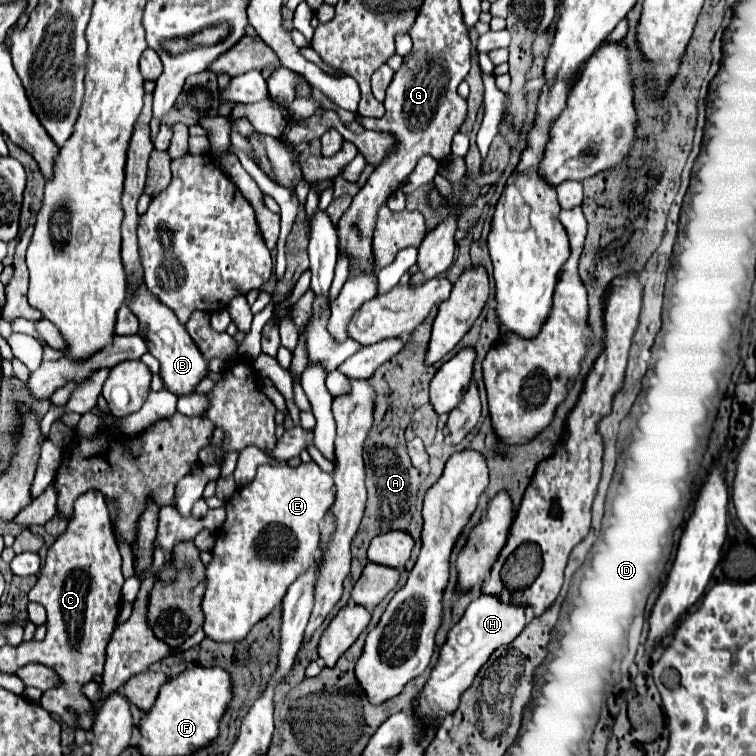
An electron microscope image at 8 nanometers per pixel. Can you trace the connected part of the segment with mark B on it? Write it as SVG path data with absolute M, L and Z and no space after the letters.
M139 288L139 296L135 296L135 300L131 300L129 304L131 312L139 318L139 332L141 336L147 340L147 346L149 346L149 352L159 360L161 364L161 370L159 370L159 376L163 380L163 386L165 390L169 390L171 394L175 396L187 396L187 394L193 394L197 384L207 376L207 360L203 358L203 354L199 352L199 348L195 346L195 342L191 340L191 336L187 334L185 326L175 322L175 314L159 304L145 288Z

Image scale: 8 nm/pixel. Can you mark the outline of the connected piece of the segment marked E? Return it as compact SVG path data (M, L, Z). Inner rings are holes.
M279 462L279 464L261 464L257 468L257 474L255 478L247 484L247 486L241 486L235 490L235 496L231 496L231 500L227 500L225 504L226 519L222 526L217 530L217 544L213 548L213 560L211 564L207 566L207 592L205 592L205 598L203 598L203 614L205 614L205 624L203 624L203 630L209 638L217 640L217 642L237 642L237 640L243 640L247 636L247 632L261 620L265 618L281 600L283 596L287 594L287 588L307 570L311 568L311 564L315 562L315 552L319 550L319 524L325 516L325 512L329 510L329 506L333 504L335 496L333 496L333 476L323 472L315 462L307 462L307 464L299 464L299 466L289 466L287 462Z

